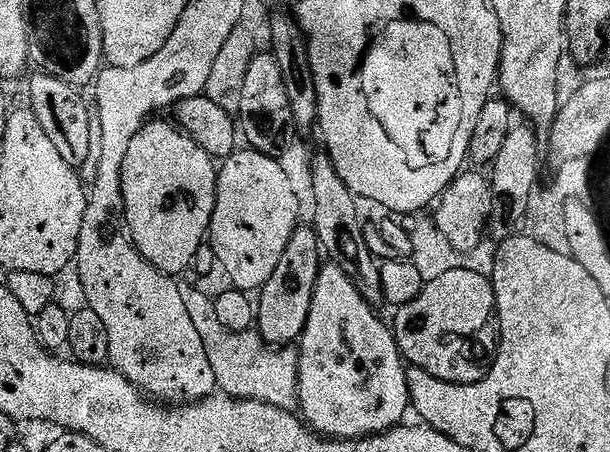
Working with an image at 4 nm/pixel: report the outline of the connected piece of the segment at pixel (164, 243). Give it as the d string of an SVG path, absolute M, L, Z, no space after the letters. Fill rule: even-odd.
M162 118L143 124L128 145L122 167L122 197L126 226L139 254L164 275L178 278L195 263L197 251L207 243L218 197L218 168L214 157L177 123L158 119Z

